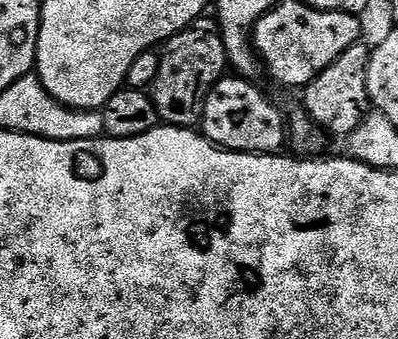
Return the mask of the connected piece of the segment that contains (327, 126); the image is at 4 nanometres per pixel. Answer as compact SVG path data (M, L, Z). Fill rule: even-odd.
M357 43L342 51L326 71L322 71L309 85L303 86L304 105L303 112L325 134L333 133L340 139L347 139L350 131L366 119L366 115L373 108L373 103L368 97L368 58L369 46ZM328 132L328 133L327 133Z

